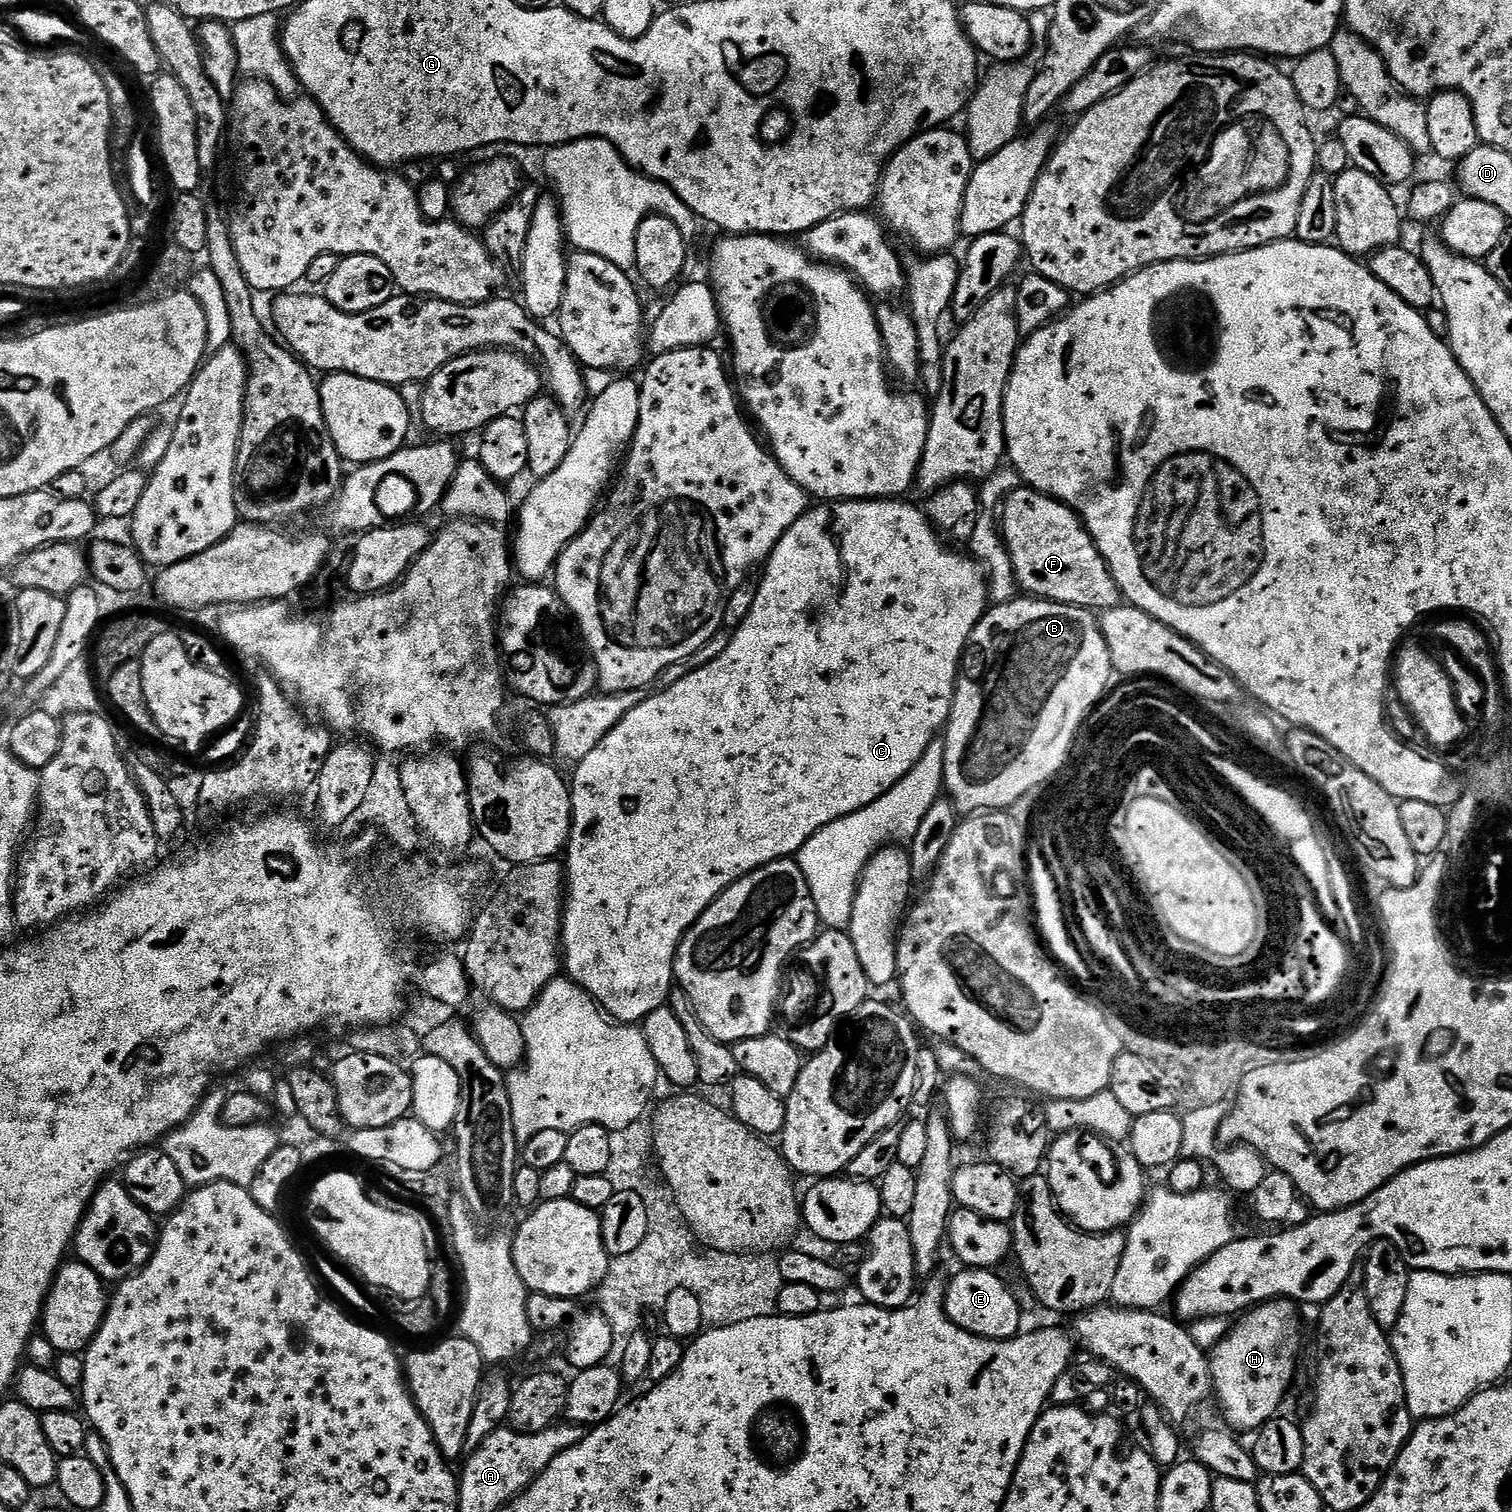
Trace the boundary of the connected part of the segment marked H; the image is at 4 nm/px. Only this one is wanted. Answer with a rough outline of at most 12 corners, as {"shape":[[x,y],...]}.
{"shape":[[1296,1301],[1243,1313],[1211,1349],[1214,1400],[1252,1434],[1296,1376]]}

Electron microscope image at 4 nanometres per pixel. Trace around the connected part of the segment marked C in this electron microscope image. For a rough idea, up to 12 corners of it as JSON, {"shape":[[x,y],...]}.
{"shape":[[820,502],[571,773],[567,979],[635,1025],[736,880],[945,727],[985,569]]}

